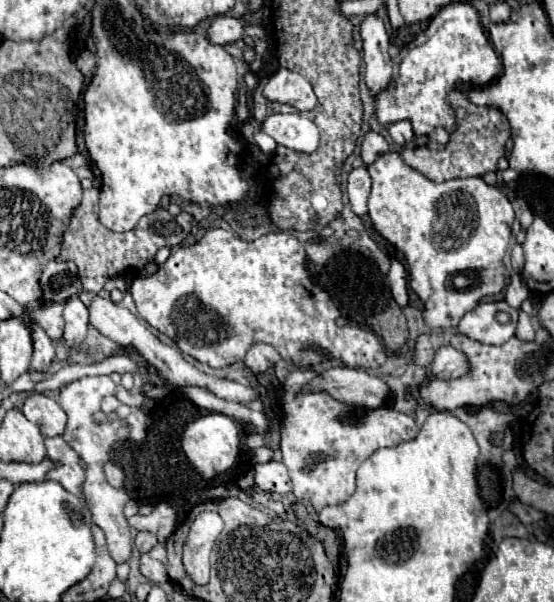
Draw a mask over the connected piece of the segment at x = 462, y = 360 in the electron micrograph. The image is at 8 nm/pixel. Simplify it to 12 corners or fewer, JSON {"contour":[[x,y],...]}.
{"contour":[[445,345],[437,351],[429,375],[457,379],[469,369],[467,357]]}

